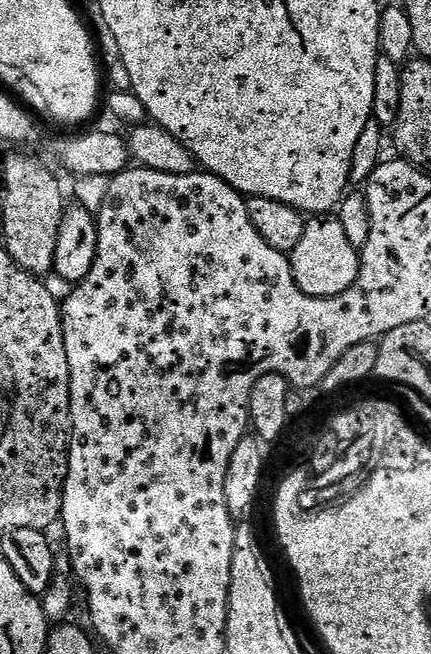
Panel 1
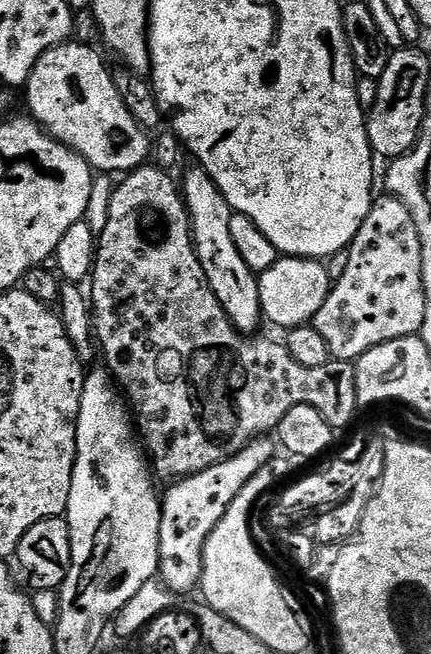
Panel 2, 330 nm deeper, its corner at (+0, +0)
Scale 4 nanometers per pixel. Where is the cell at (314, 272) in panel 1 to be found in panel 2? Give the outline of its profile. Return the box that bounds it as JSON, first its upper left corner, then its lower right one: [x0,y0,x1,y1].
[259,256,333,330]

